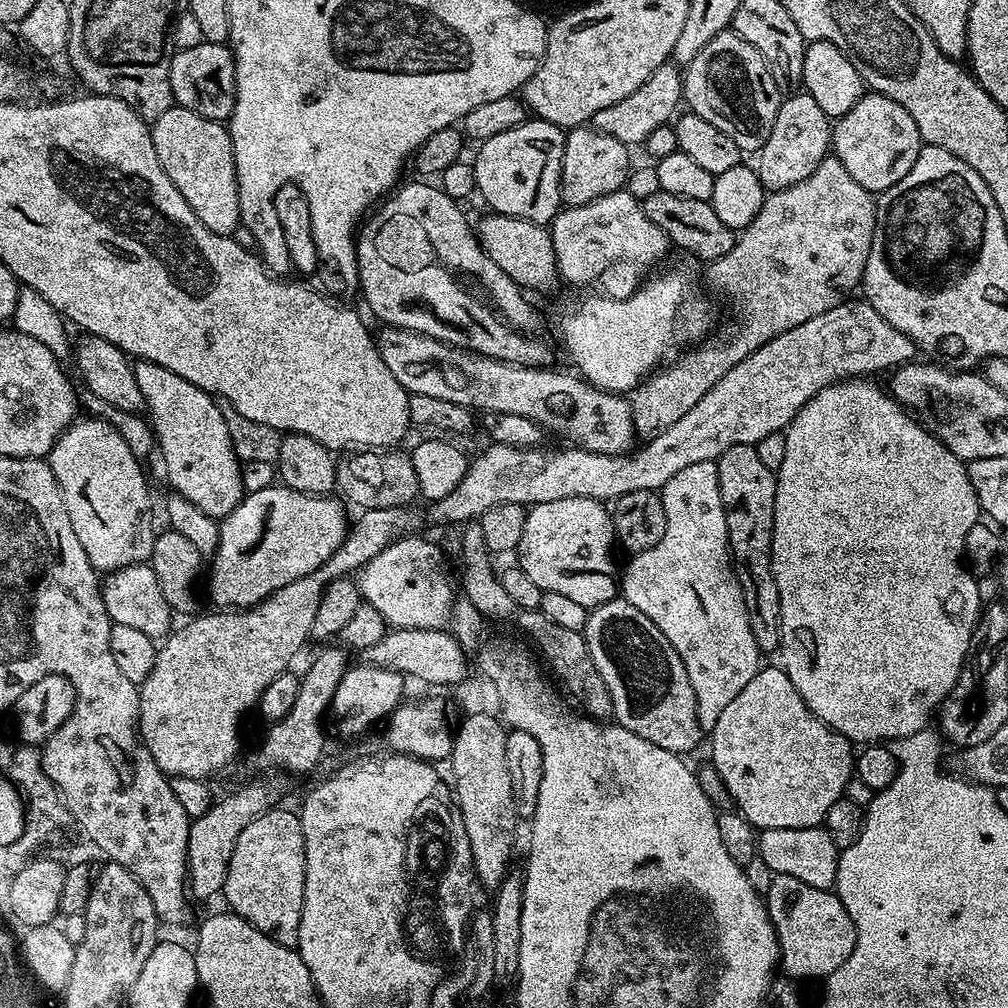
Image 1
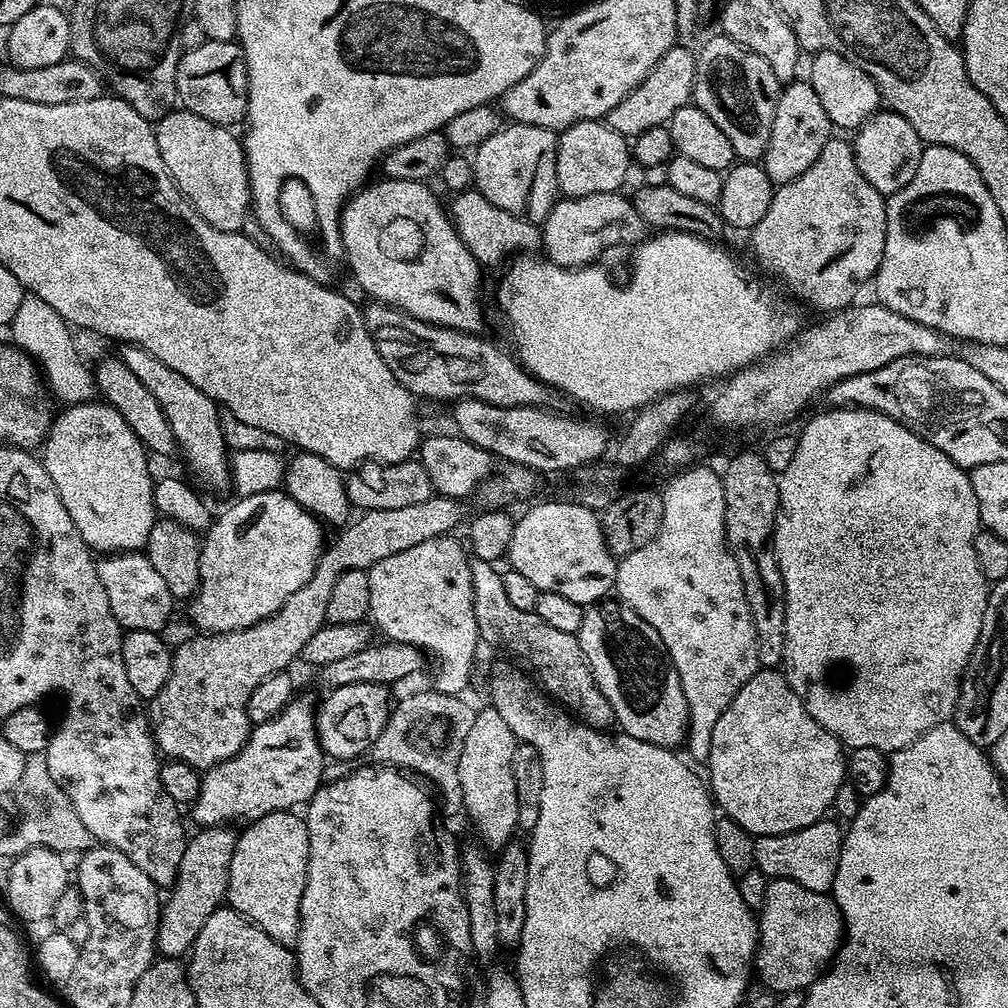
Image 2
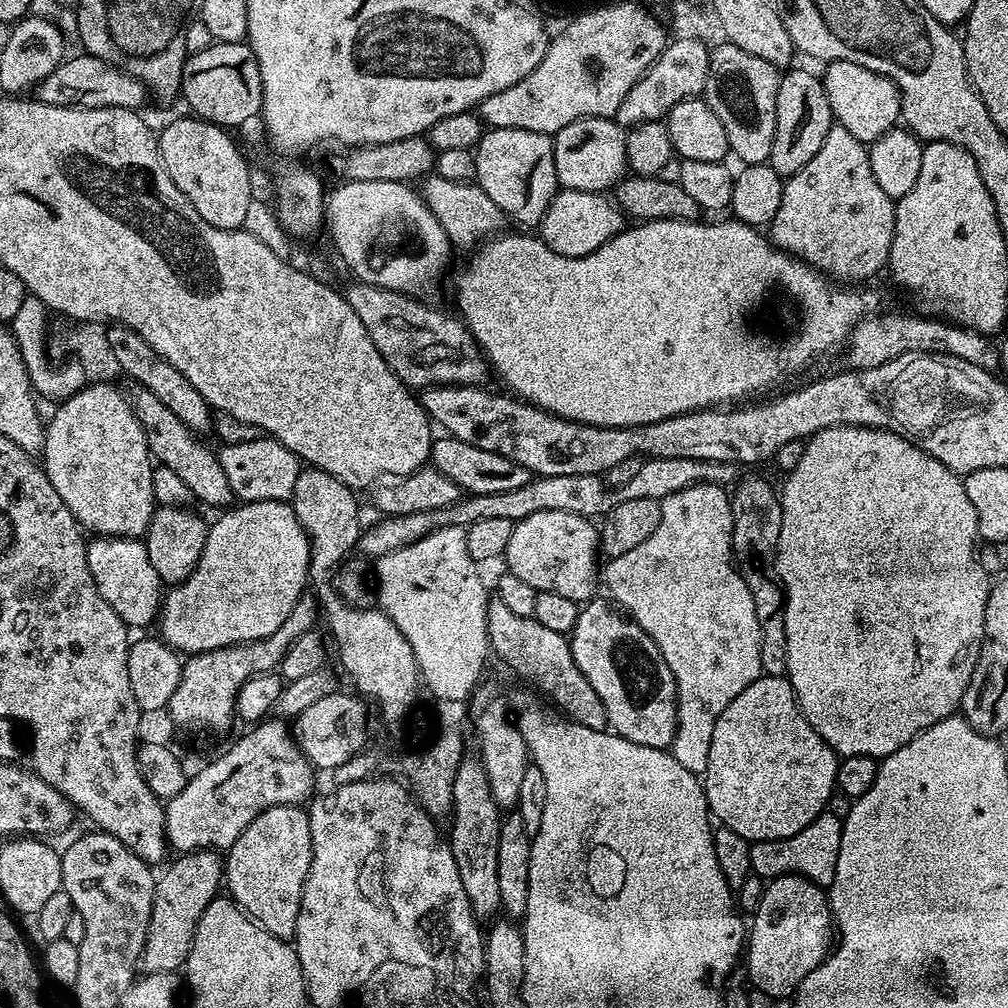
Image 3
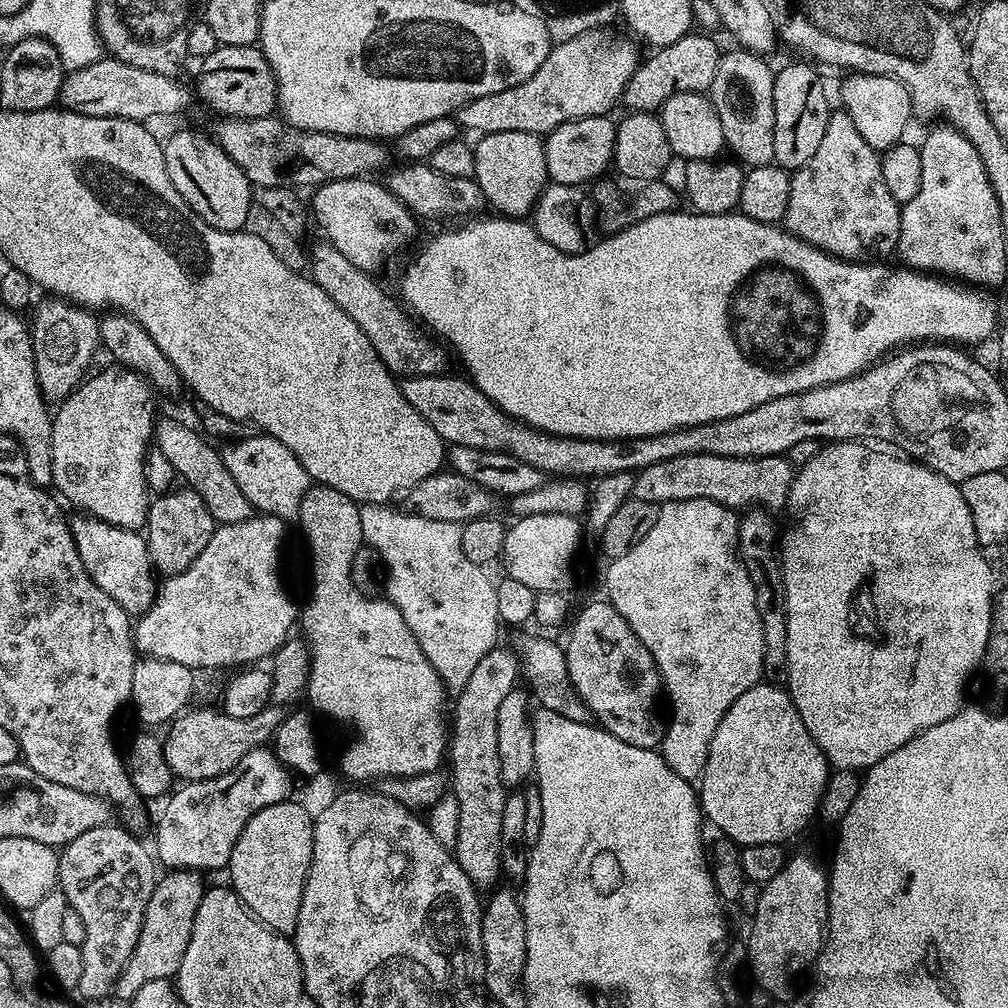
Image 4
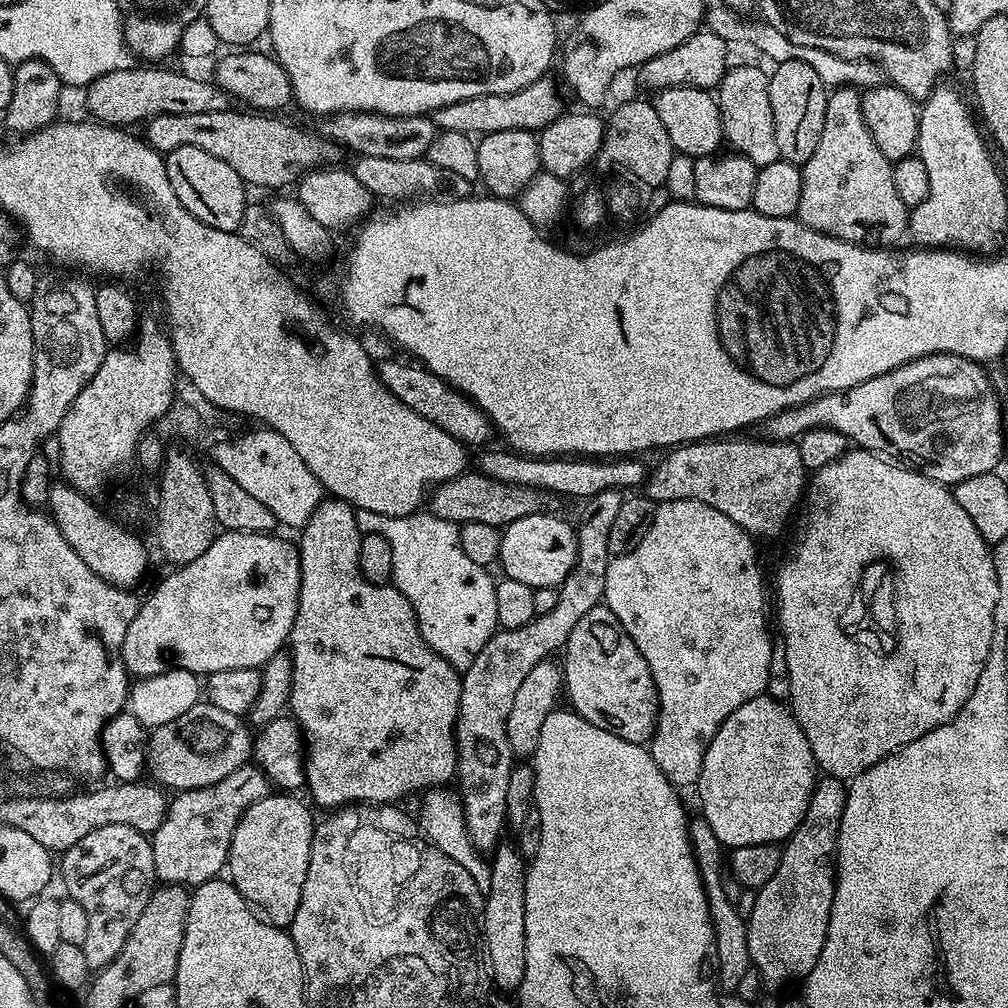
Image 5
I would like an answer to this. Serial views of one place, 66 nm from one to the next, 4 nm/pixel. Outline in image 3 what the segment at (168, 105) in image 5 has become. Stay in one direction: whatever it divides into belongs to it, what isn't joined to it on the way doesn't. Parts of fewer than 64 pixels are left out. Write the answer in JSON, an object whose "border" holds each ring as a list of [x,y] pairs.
{"border":[[[87,54],[79,55],[69,55],[50,74],[46,74],[46,78],[38,85],[38,98],[42,103],[63,108],[143,109],[146,89],[141,80],[98,58]]]}

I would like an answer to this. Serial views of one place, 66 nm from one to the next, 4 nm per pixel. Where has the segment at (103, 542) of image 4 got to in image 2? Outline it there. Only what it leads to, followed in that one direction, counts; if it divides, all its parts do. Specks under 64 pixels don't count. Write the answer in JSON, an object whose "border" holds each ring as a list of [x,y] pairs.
{"border":[[[143,551],[105,555],[96,560],[96,573],[102,582],[102,590],[106,590],[106,602],[110,602],[110,610],[121,629],[134,632],[165,631],[164,627],[172,616],[174,597],[170,594],[165,580],[158,575],[158,570],[150,566],[148,557]]]}

